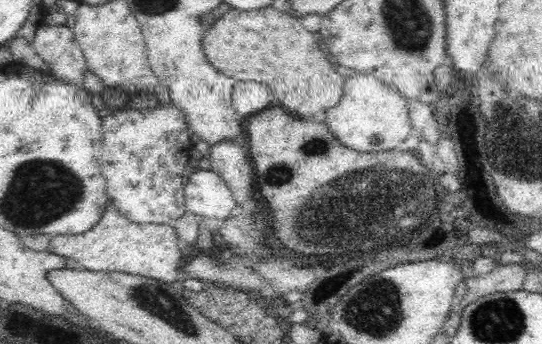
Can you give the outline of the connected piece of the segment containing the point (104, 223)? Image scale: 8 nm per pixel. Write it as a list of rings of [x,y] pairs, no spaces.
[[[108,200],[100,221],[82,234],[60,234],[53,237],[47,252],[64,258],[72,258],[81,268],[94,272],[130,272],[146,278],[173,283],[178,280],[181,258],[181,241],[175,227],[166,224],[138,224],[123,216]]]

